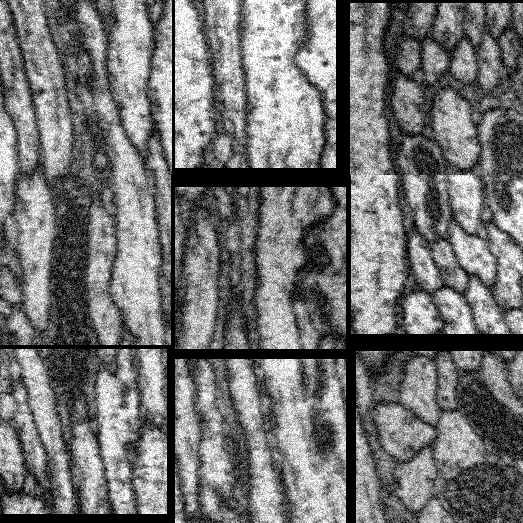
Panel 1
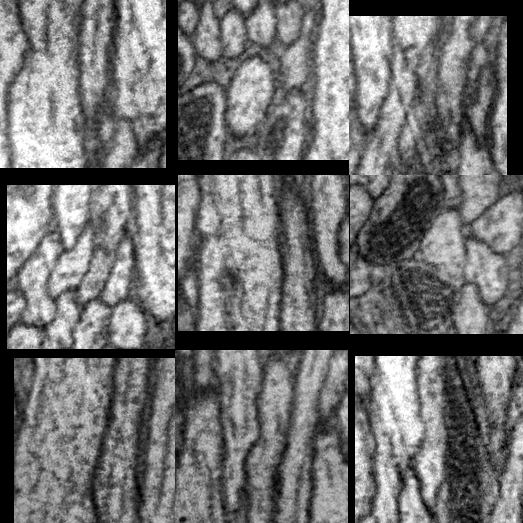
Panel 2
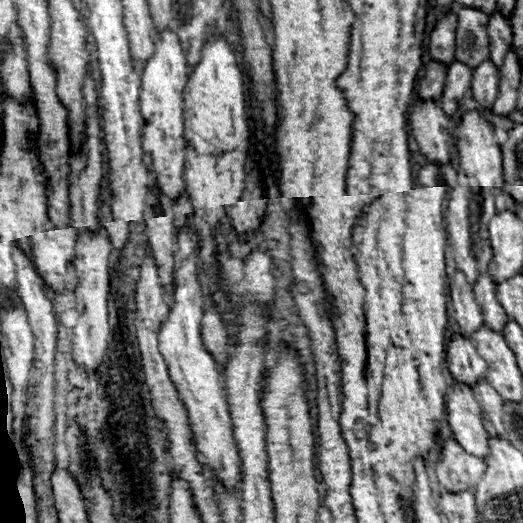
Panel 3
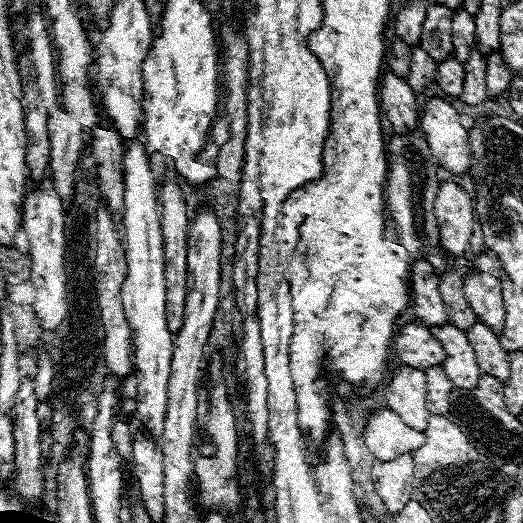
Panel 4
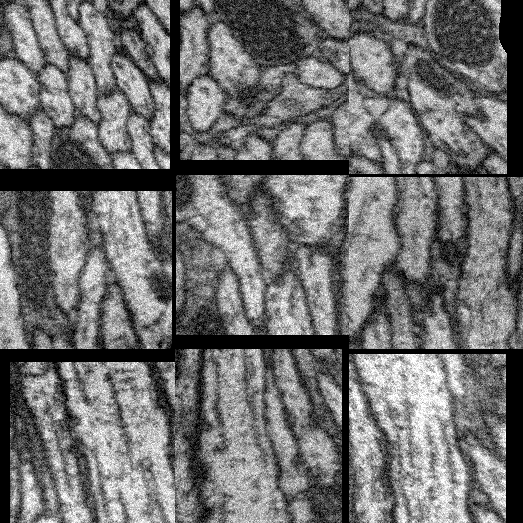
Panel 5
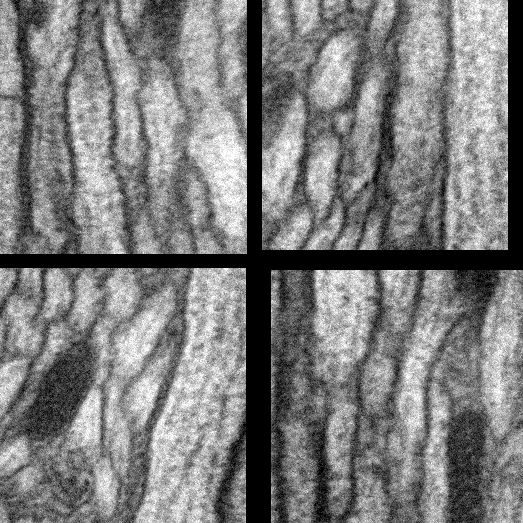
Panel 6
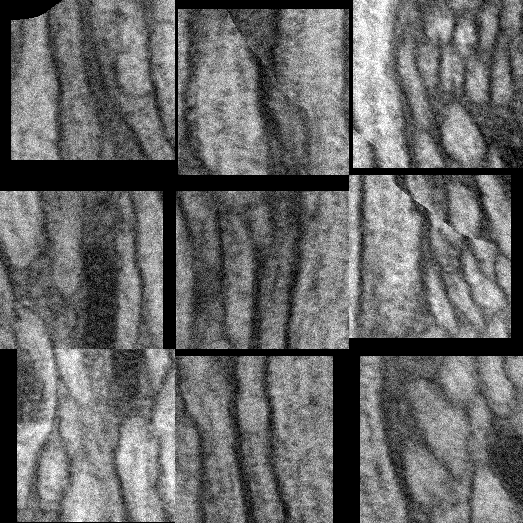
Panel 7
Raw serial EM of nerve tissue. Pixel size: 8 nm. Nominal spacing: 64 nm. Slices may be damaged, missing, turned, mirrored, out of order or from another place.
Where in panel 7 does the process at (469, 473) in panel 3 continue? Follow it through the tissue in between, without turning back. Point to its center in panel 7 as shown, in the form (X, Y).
(428, 482)

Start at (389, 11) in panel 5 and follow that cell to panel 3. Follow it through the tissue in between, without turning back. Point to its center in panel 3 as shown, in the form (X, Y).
(485, 79)

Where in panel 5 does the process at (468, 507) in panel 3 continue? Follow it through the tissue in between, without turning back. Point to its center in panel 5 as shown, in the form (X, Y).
(191, 60)

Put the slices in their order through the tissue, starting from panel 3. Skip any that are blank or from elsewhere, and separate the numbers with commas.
3, 4, 1, 2, 7, 6, 5

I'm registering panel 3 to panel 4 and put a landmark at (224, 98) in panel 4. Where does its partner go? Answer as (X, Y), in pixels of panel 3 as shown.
(253, 135)

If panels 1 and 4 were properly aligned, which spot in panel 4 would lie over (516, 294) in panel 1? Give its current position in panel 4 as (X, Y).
(520, 330)

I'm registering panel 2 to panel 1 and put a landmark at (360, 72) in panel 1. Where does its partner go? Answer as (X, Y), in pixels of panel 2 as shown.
(337, 45)

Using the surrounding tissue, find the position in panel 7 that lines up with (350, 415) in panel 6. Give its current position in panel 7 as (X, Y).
(228, 230)

